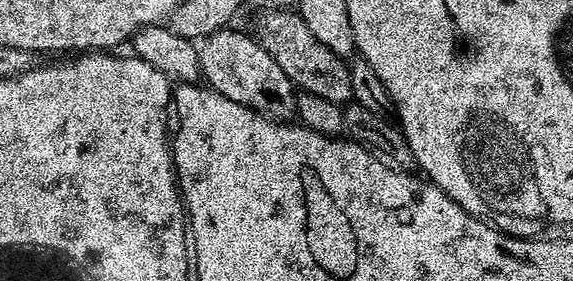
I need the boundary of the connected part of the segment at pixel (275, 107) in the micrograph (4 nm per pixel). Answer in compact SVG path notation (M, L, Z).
M231 29L217 30L200 43L201 75L204 81L227 96L227 100L235 100L235 104L243 104L264 118L292 119L297 113L297 94L292 80L287 78L256 37L249 35L248 38Z

